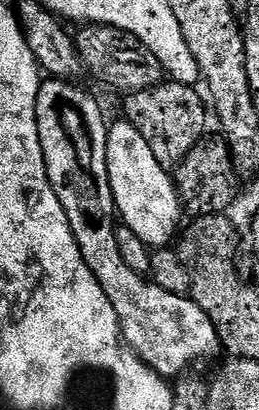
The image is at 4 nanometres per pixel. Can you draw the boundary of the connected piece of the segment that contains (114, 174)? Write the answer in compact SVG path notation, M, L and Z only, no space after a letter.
M119 119L116 125L114 122L108 128L107 162L109 163L109 179L115 196L115 207L122 224L131 228L133 235L137 235L137 239L141 239L152 250L170 246L176 240L181 229L181 224L179 225L179 217L181 218L179 192L175 189L172 174L164 165L157 163L157 158L153 155L153 147L149 147L145 135L141 135L141 131L137 131L137 127L130 125L126 119Z

